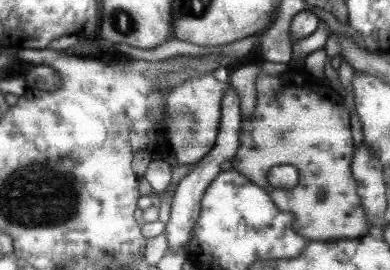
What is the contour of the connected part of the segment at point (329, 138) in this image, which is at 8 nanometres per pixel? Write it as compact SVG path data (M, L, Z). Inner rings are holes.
M288 70L280 73L279 75L268 75L263 71L258 73L256 77L256 91L257 91L257 102L254 112L250 116L242 116L242 131L239 136L238 154L232 158L232 169L236 172L240 172L251 180L254 184L257 184L268 193L270 199L274 201L274 204L282 212L290 212L295 217L293 230L305 239L316 240L316 242L328 242L328 240L340 240L344 239L357 239L371 233L371 223L368 222L367 210L364 208L363 201L359 197L358 191L358 180L355 178L354 171L351 169L351 165L354 162L354 140L352 140L352 130L350 130L350 116L349 112L344 108L343 98L339 94L334 94L332 90L328 92L316 92L316 90L310 90L310 88L304 88L304 85L297 84L296 82L288 82L292 74ZM286 164L294 164L298 168L299 177L302 182L295 186L291 190L282 190L280 188L274 188L269 182L268 176L270 170L275 166L284 166Z

